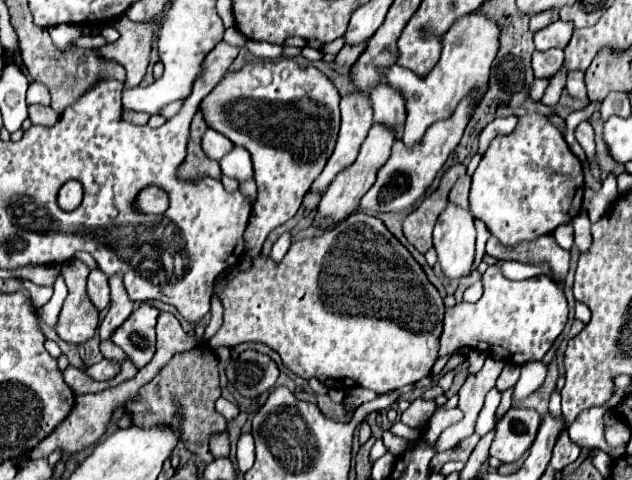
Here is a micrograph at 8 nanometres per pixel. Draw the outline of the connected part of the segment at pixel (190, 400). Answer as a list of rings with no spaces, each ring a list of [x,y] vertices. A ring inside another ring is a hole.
[[[190,349],[174,355],[170,363],[146,385],[134,403],[126,407],[126,411],[134,413],[134,423],[142,427],[156,425],[174,425],[180,429],[180,441],[194,455],[204,461],[212,459],[208,449],[208,437],[212,433],[226,429],[226,419],[216,413],[214,403],[220,397],[220,379],[218,379],[218,361],[212,349]],[[182,411],[182,413],[178,413]]]

